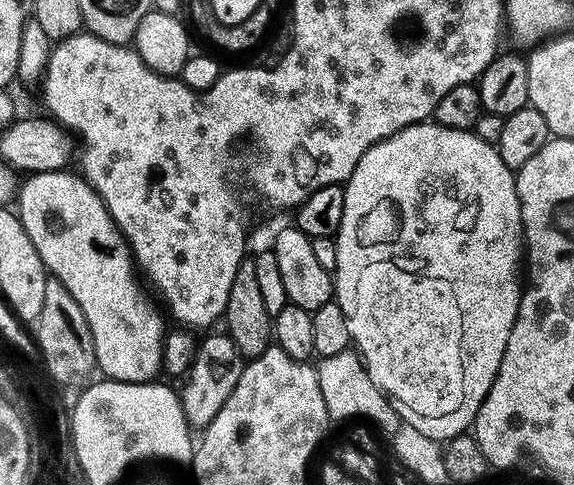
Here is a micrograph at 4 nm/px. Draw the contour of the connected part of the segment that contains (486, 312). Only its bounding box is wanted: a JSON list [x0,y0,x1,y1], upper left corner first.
[334,121,526,441]

